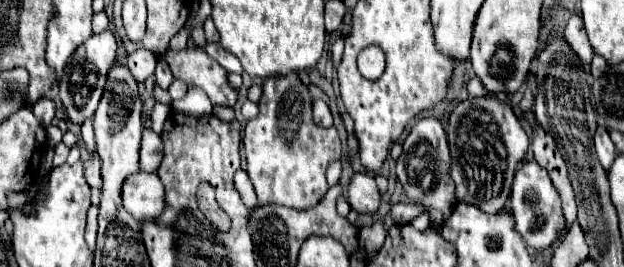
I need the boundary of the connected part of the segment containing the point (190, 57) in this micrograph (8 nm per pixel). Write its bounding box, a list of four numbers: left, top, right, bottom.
[166,49,236,105]

